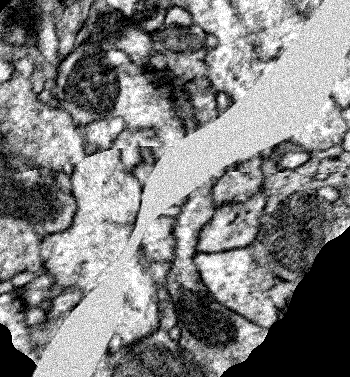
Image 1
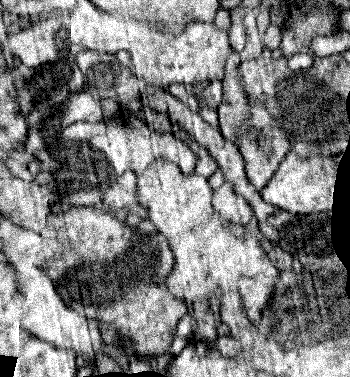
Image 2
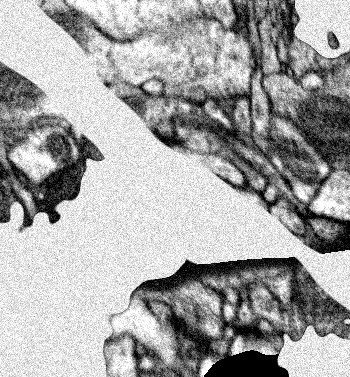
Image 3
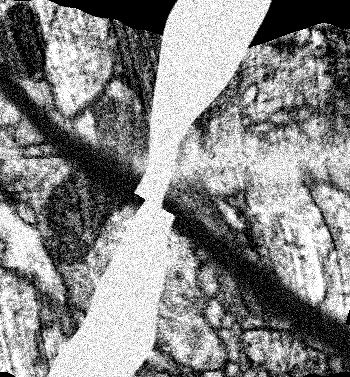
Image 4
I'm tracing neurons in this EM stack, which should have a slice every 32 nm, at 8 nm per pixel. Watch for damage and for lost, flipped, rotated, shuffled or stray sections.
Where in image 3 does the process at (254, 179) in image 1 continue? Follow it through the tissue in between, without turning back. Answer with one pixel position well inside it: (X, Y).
(259, 103)

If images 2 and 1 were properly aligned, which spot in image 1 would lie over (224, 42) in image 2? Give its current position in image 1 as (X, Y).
(342, 134)

